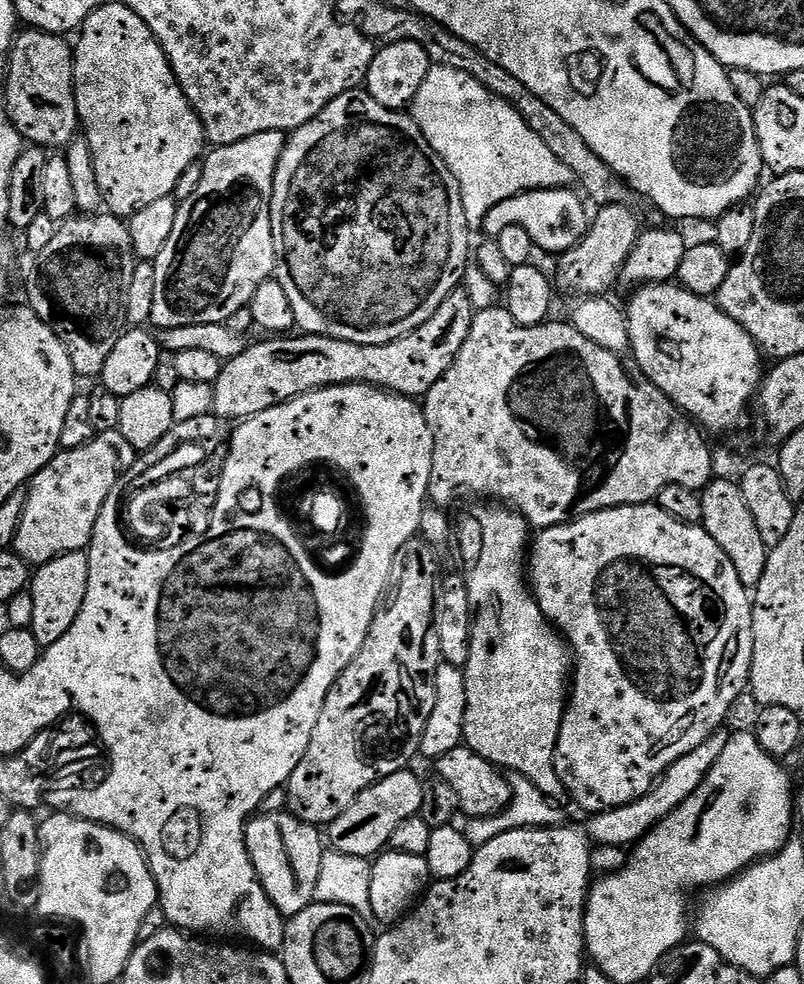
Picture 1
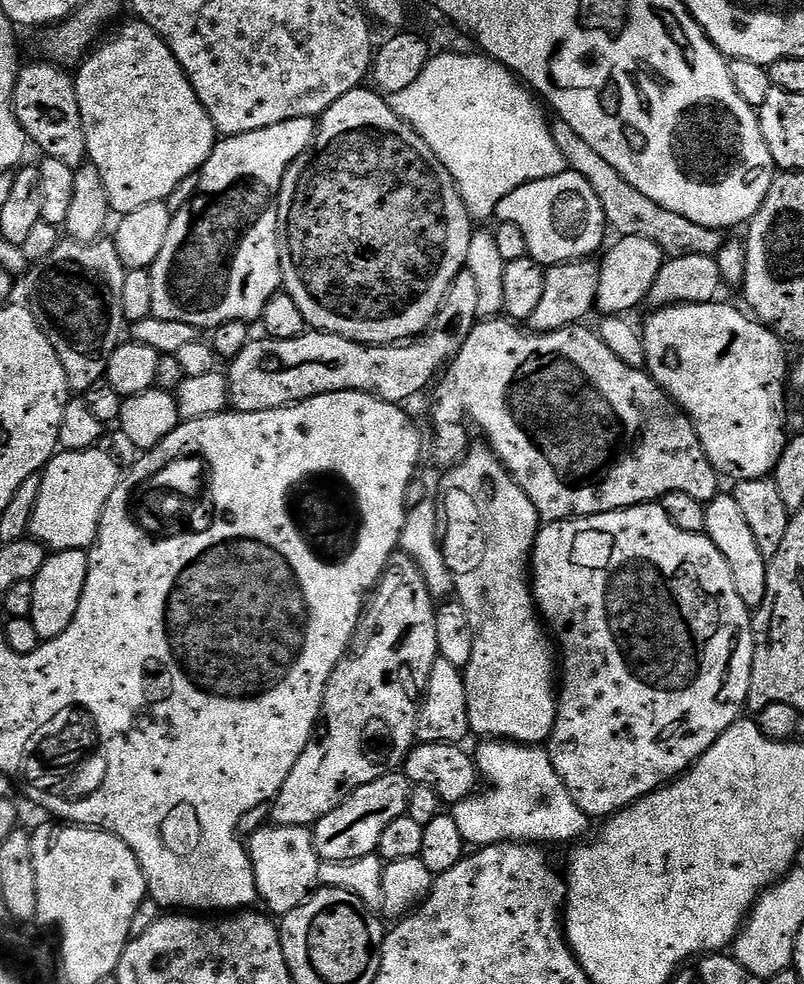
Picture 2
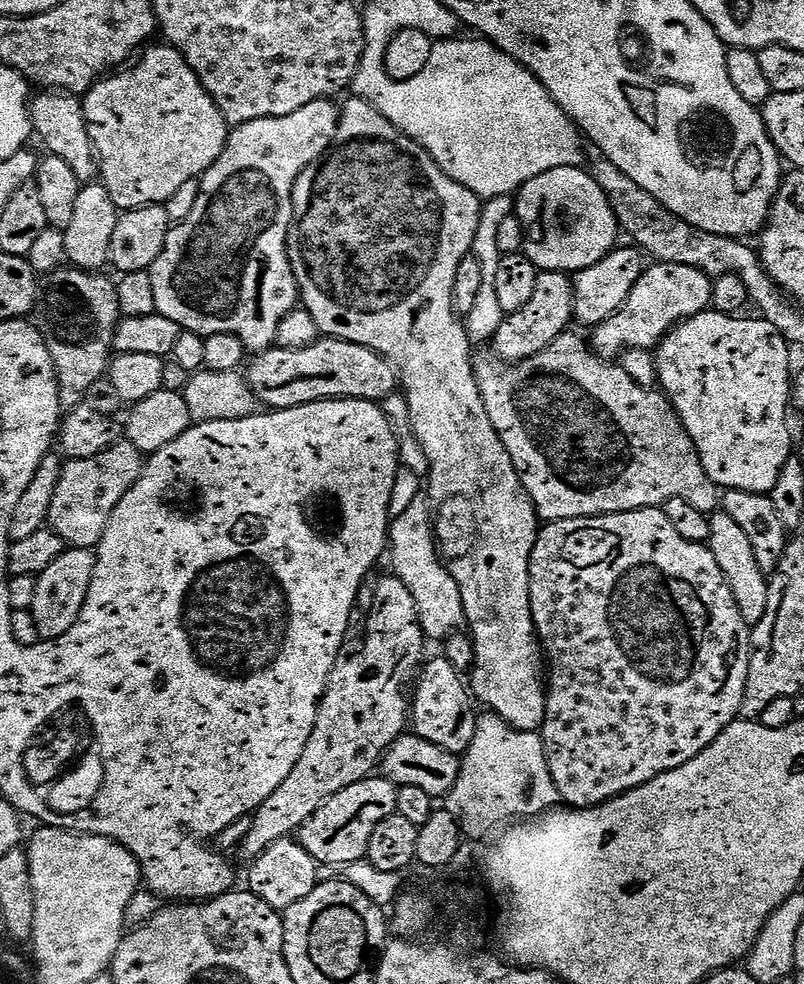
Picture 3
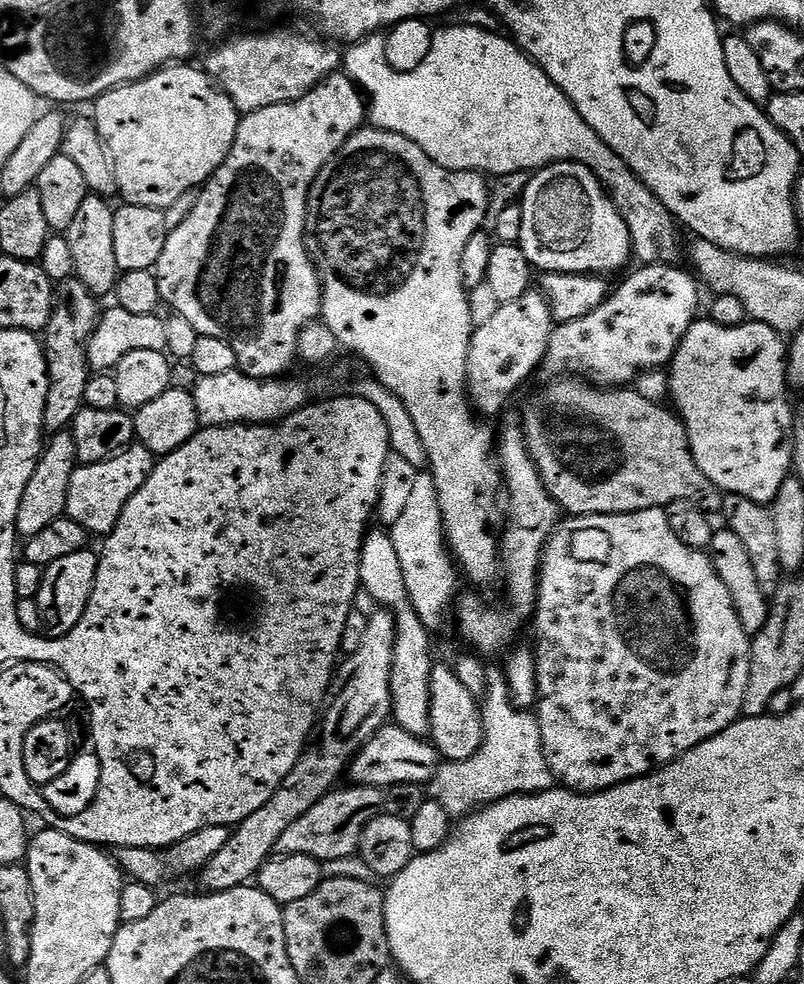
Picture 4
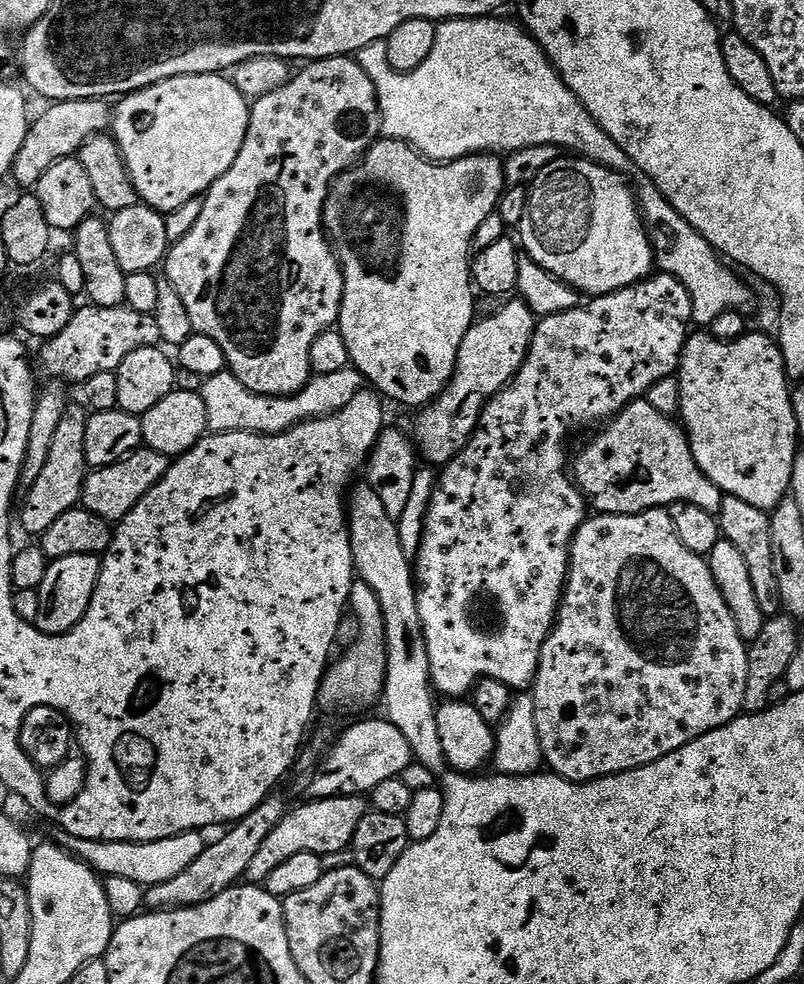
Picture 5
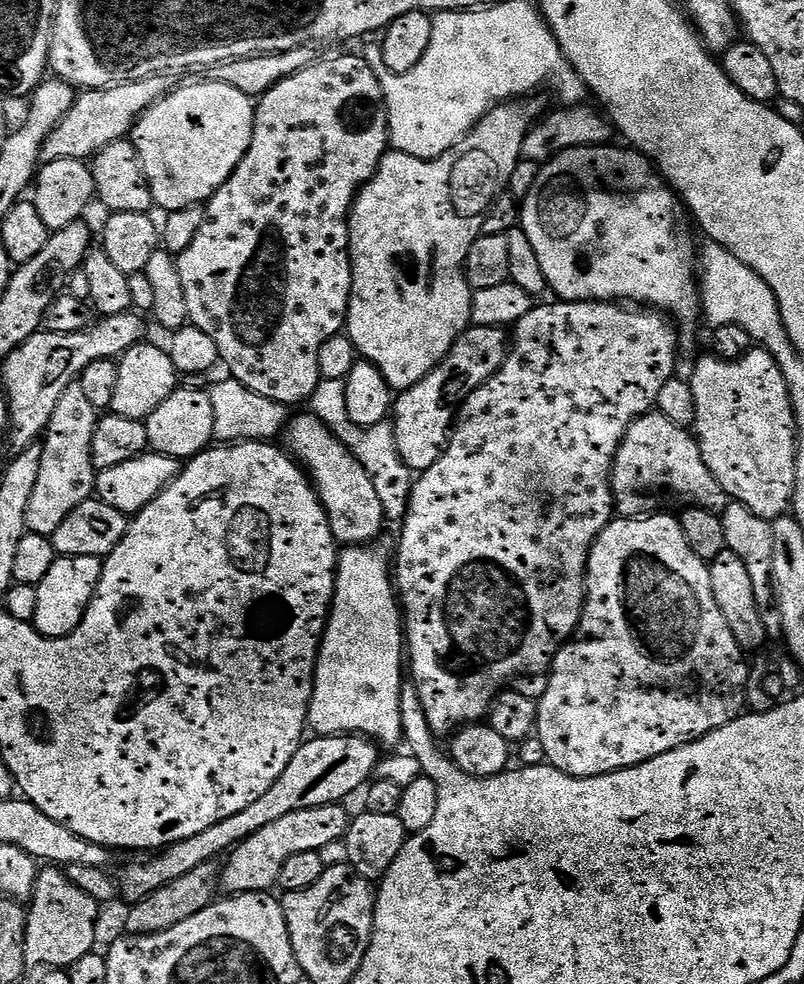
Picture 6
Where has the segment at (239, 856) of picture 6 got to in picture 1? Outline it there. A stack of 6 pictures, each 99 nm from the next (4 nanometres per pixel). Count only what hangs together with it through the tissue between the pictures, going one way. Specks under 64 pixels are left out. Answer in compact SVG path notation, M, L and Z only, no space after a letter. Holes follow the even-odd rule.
M412 770L395 772L386 778L371 784L338 818L334 818L332 824L327 825L326 840L330 845L331 851L350 854L351 856L366 856L375 858L388 848L390 834L406 818L419 816L422 806L422 790L424 780L416 777Z

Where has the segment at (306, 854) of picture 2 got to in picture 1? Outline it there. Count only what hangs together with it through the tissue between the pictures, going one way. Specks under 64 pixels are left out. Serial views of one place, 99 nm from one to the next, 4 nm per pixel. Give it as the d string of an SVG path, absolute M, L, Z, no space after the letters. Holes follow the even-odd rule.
M287 810L265 812L253 815L245 824L244 841L260 885L281 916L297 916L314 903L318 870L322 870L322 858L326 851L325 837L317 825L302 822Z

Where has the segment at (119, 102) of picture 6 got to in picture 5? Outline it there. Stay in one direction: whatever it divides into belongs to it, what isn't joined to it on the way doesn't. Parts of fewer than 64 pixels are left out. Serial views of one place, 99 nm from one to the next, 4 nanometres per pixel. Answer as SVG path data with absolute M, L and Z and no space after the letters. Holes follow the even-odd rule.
M82 98L81 100L57 100L47 105L48 109L40 117L33 119L28 133L22 142L22 150L12 163L11 179L17 180L24 190L35 189L36 184L59 160L71 160L80 151L80 147L90 138L107 133L110 128L110 104L101 98Z

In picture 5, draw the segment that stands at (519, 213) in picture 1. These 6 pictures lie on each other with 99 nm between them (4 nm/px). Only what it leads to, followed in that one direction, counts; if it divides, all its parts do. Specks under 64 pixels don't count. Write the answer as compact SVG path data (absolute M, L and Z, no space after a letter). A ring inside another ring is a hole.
M561 158L550 162L550 166L546 166L546 170L542 170L542 174L538 174L538 178L534 178L534 182L528 188L526 214L522 214L522 222L518 226L518 232L520 232L518 240L522 245L523 251L530 259L536 262L538 266L548 271L549 274L563 281L569 287L576 289L578 293L588 298L605 296L611 292L616 292L619 288L628 288L632 284L639 284L640 281L648 279L654 272L652 242L648 239L643 220L640 219L640 209L629 181L625 179L621 173L604 168L601 164L596 164L593 160L585 160L583 158L568 159L572 160Z

